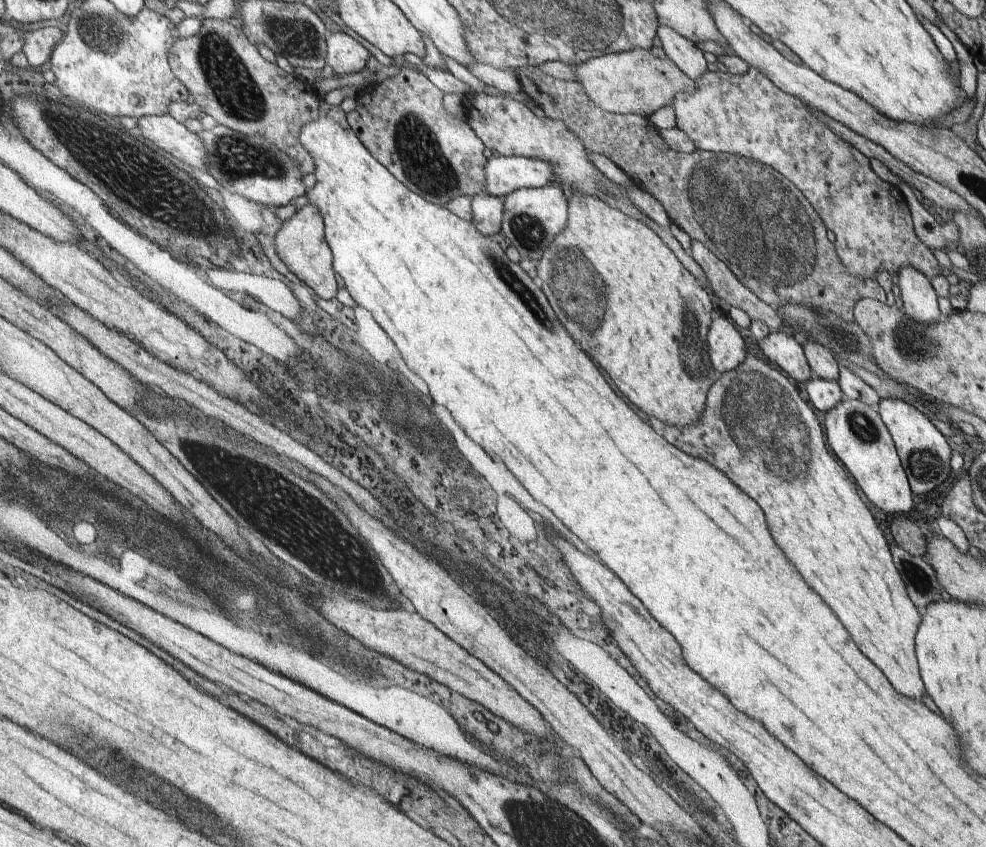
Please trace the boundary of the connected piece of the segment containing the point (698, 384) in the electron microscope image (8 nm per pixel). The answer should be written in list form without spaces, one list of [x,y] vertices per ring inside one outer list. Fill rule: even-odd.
[[[591,195],[570,196],[568,226],[537,262],[538,276],[556,300],[560,316],[576,332],[580,348],[608,373],[612,384],[648,418],[670,425],[673,431],[689,431],[707,411],[708,391],[722,376],[712,366],[708,332],[716,320],[712,290],[700,284],[662,237],[643,221]]]

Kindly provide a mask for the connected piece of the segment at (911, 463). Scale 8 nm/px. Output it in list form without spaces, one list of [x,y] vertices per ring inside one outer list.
[[[882,399],[876,406],[884,424],[893,438],[898,456],[904,467],[913,492],[926,494],[940,486],[950,476],[950,452],[952,449],[927,414],[905,400]]]

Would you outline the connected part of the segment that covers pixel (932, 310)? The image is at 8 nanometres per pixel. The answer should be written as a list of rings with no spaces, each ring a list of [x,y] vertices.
[[[902,267],[897,272],[904,312],[921,323],[938,322],[941,318],[937,292],[931,279],[914,267]]]

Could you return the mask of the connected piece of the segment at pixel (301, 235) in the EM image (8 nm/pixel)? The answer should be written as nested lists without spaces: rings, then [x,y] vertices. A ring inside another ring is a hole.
[[[308,203],[297,210],[291,219],[284,222],[277,232],[275,248],[288,270],[310,286],[318,296],[326,300],[336,296],[338,283],[334,275],[333,254],[325,241],[323,216],[316,205]]]

